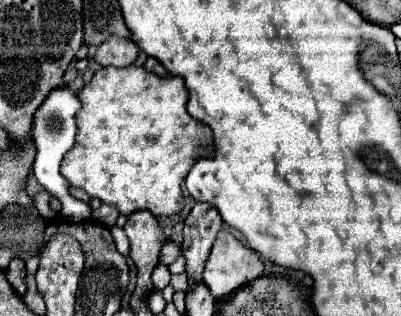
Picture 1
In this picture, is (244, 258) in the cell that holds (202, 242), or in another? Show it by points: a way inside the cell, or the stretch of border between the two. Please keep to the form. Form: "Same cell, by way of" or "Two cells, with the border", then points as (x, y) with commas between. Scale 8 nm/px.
Two cells, with the border (202, 280), (203, 271), (206, 262), (208, 261), (210, 250), (212, 249), (214, 242), (216, 241), (217, 235), (221, 232), (221, 229), (225, 227)

